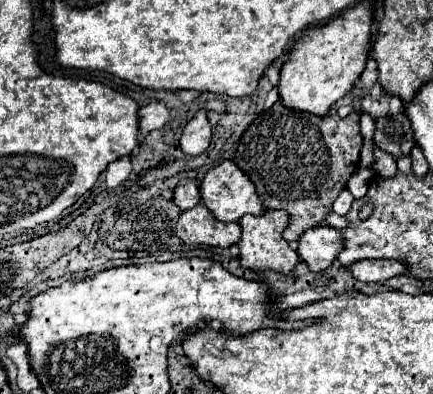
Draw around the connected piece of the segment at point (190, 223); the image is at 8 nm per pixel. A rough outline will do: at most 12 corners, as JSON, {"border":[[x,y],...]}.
{"border":[[202,203],[184,211],[176,235],[188,245],[230,247],[240,223],[214,219]]}

